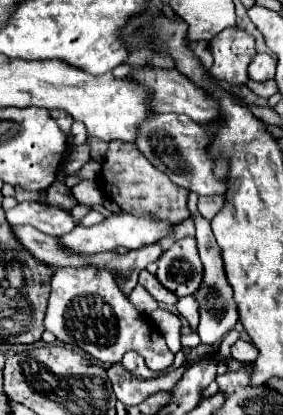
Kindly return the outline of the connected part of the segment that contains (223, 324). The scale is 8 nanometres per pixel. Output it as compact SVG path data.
M195 193L189 195L189 209L191 209L193 217L195 217L197 249L199 249L199 257L201 257L201 263L203 263L203 283L197 289L197 293L193 293L193 297L199 303L199 315L201 315L197 333L201 337L201 343L215 345L235 327L235 323L239 321L239 313L237 313L237 305L233 301L233 289L231 289L231 285L229 285L229 281L225 277L225 269L223 269L223 261L221 261L221 247L217 245L217 241L213 237L209 221L203 219L199 215L199 211L197 211L197 195Z

